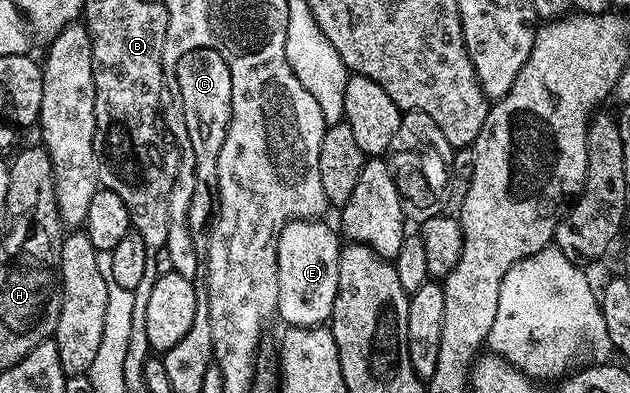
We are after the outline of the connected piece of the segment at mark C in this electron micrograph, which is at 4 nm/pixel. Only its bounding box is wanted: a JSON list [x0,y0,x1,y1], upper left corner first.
[177,49,232,255]

